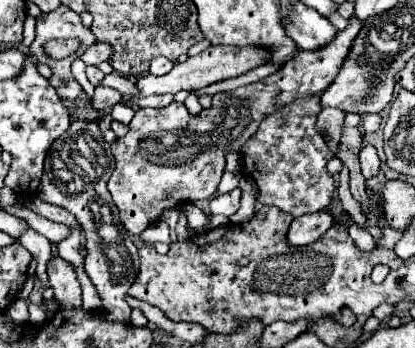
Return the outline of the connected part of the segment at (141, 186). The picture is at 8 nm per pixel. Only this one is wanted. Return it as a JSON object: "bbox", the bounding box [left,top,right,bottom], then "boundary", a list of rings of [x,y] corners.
{"bbox":[108,18,362,234],"boundary":[[[350,18],[348,28],[324,48],[316,52],[300,50],[296,58],[288,60],[278,72],[252,82],[244,88],[230,92],[218,92],[212,98],[212,106],[200,114],[190,114],[180,102],[172,102],[166,108],[140,108],[124,138],[112,144],[116,170],[108,180],[108,190],[118,206],[120,220],[130,234],[142,234],[148,226],[156,224],[164,210],[176,208],[184,202],[206,200],[216,194],[218,182],[224,174],[226,154],[240,152],[244,142],[252,138],[264,116],[284,108],[286,104],[324,92],[338,74],[362,22]]]}

